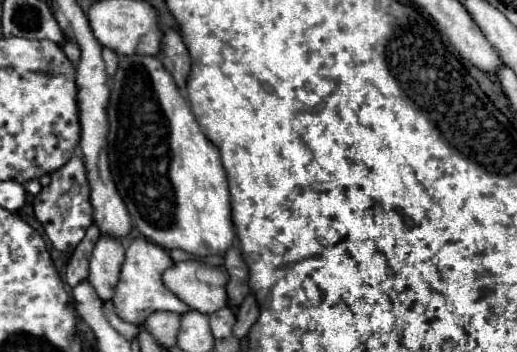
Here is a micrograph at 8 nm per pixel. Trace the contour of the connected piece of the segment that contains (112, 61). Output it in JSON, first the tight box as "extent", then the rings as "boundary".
{"extent":[102,49,118,77],"boundary":[[[102,49],[102,55],[104,55],[108,77],[114,77],[114,73],[118,69],[118,55],[114,51],[110,51],[110,49]]]}

